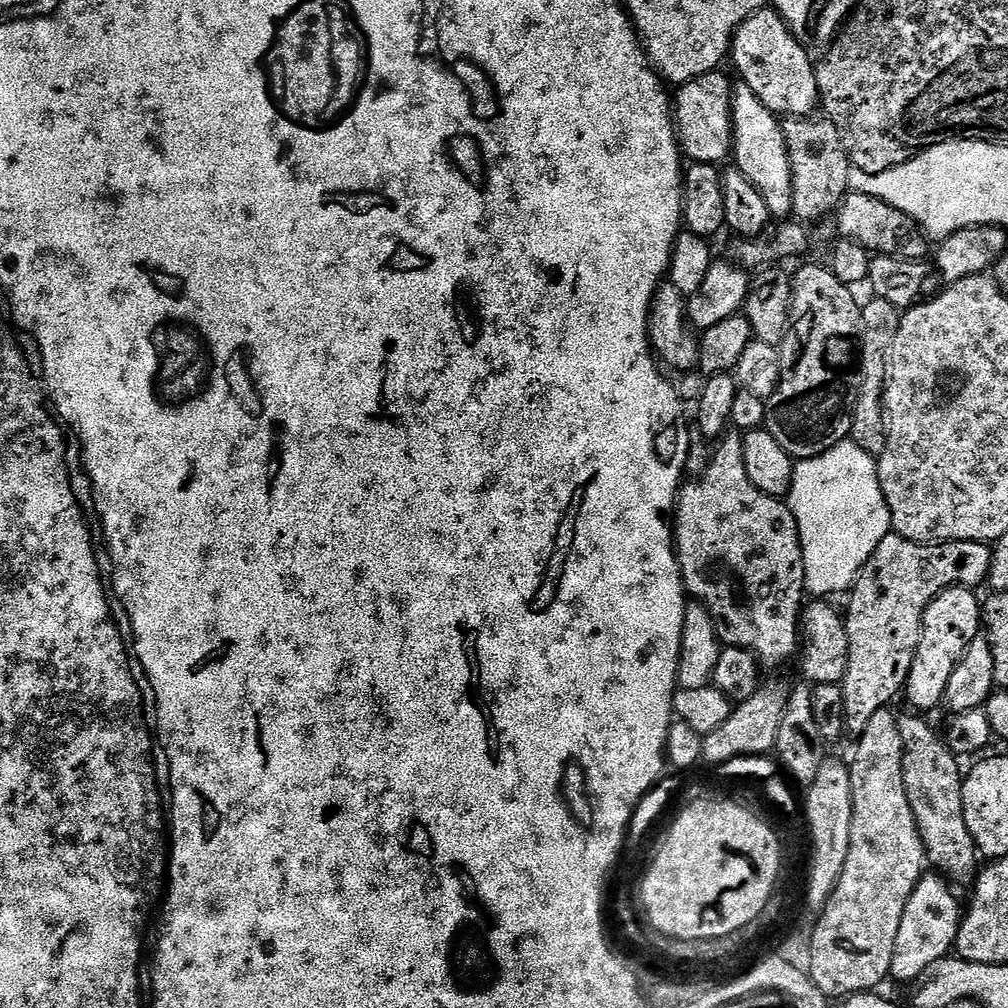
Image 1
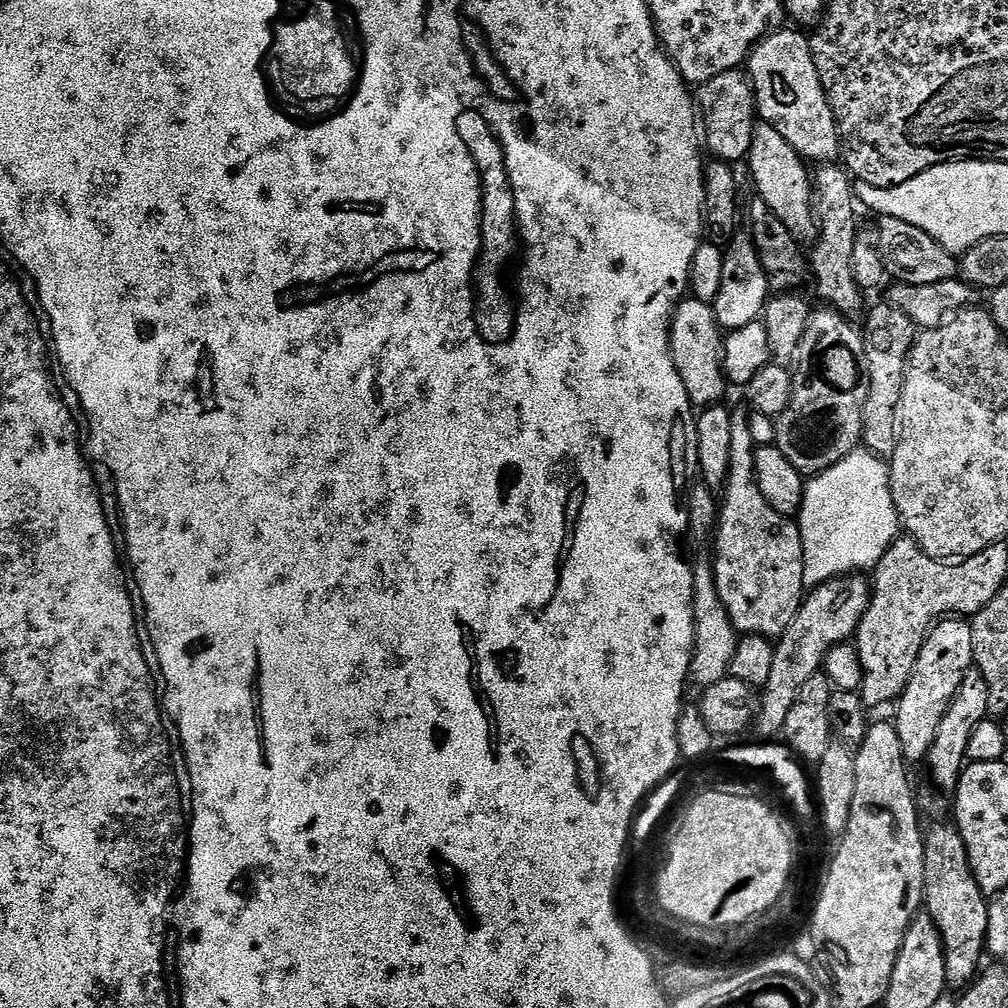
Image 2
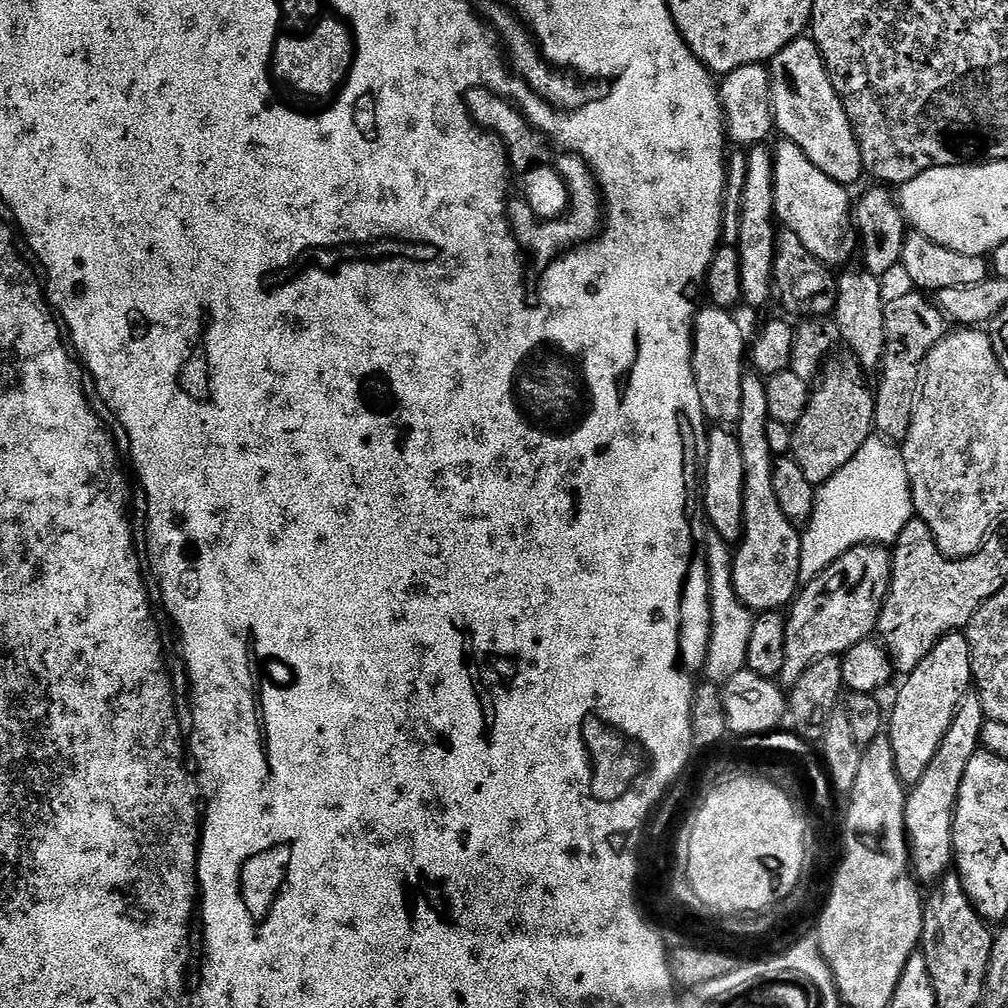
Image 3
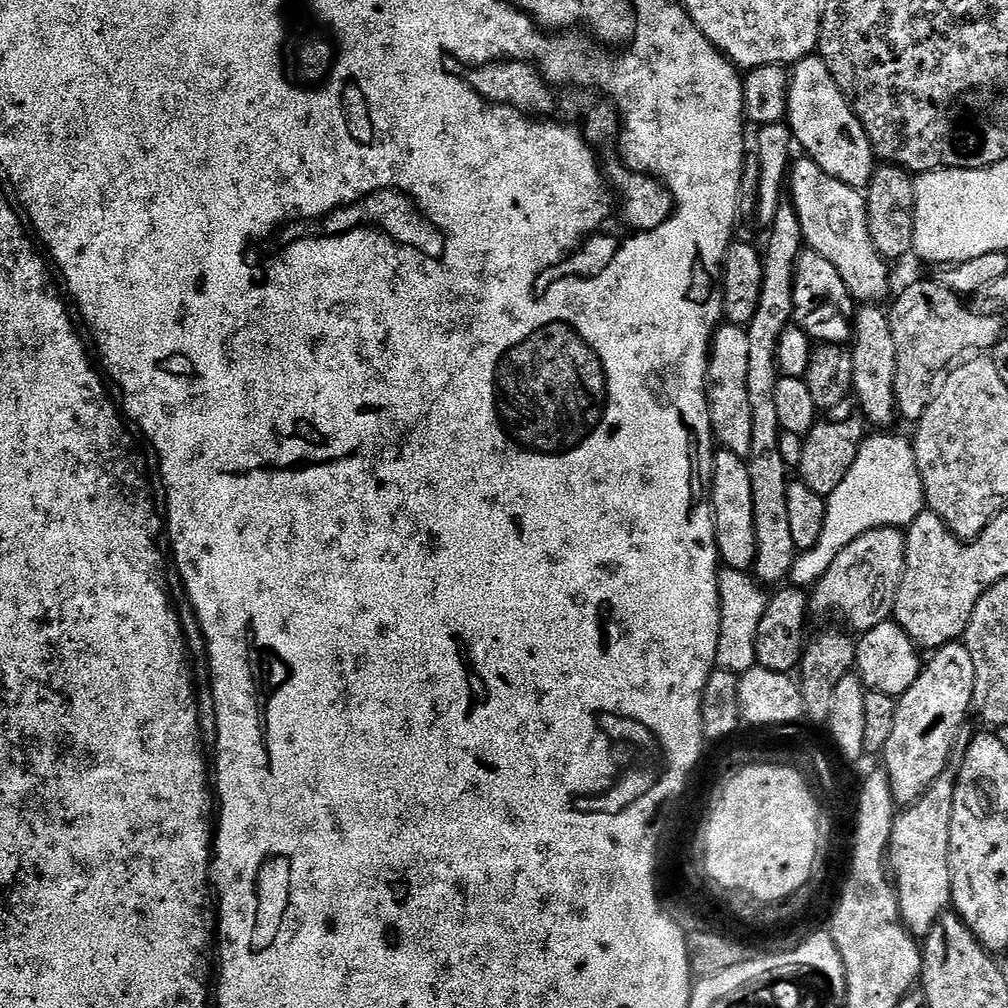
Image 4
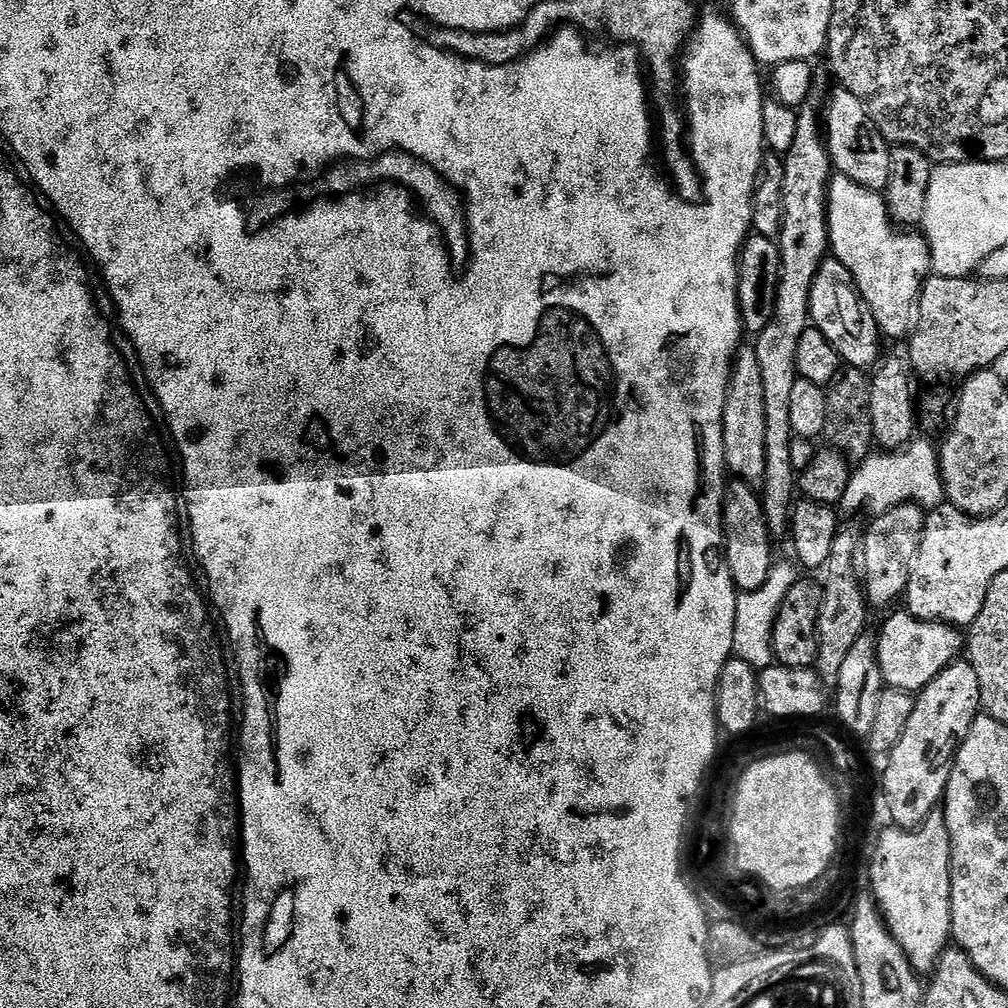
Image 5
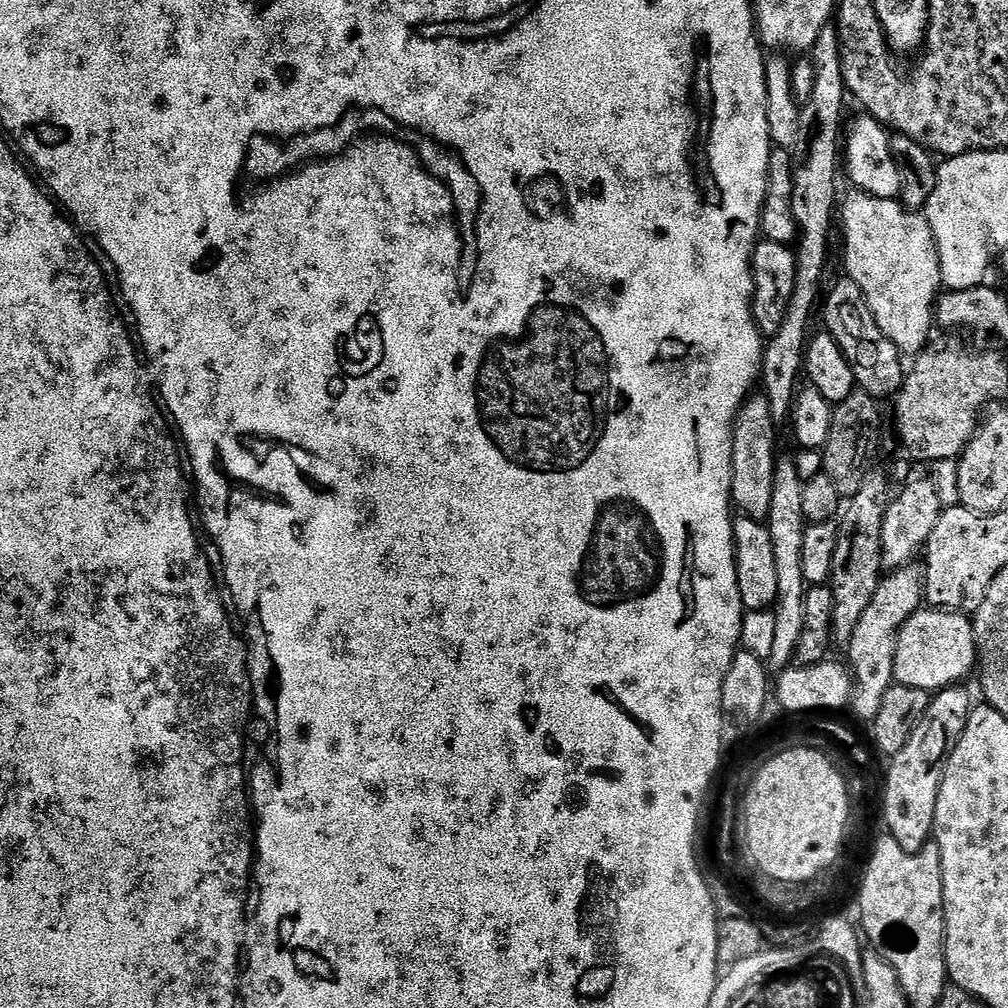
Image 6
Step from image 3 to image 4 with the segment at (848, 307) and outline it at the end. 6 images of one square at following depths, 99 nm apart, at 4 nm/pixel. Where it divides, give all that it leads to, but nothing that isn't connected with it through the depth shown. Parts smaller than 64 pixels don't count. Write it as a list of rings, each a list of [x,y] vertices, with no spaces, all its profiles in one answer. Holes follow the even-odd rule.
[[[866,304],[853,317],[853,339],[850,344],[854,362],[853,393],[865,421],[876,430],[888,430],[897,421],[894,378],[896,376],[896,349],[888,314],[877,305]]]

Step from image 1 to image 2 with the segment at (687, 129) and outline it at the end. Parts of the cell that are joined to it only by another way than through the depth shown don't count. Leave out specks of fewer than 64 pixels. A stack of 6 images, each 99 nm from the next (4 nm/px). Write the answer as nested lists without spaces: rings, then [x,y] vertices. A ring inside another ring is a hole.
[[[737,70],[718,74],[718,78],[710,78],[710,82],[699,85],[698,112],[702,117],[702,136],[706,141],[707,151],[709,148],[715,159],[725,162],[743,161],[752,145],[758,123],[756,94],[752,91],[749,77]]]

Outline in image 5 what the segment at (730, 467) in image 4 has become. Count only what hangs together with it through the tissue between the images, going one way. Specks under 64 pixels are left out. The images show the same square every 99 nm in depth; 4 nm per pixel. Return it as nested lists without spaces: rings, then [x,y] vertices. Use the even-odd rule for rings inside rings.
[[[733,479],[724,497],[724,547],[722,555],[728,564],[732,581],[741,593],[758,590],[766,582],[774,563],[774,538],[766,526],[760,497],[743,480]]]

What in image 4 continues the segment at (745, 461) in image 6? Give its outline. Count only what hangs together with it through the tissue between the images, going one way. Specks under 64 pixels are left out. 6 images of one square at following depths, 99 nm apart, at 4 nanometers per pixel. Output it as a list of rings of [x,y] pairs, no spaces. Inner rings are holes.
[[[721,323],[712,338],[708,353],[708,413],[712,435],[720,448],[747,457],[754,434],[753,415],[750,414],[750,393],[746,390],[746,370],[750,363],[750,338],[747,327]]]

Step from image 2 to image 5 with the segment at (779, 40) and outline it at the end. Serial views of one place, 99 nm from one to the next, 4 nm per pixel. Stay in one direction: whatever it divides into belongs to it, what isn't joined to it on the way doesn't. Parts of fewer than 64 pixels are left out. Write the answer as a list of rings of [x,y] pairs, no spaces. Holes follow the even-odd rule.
[[[833,87],[822,113],[822,128],[826,133],[828,156],[832,160],[833,169],[839,175],[858,182],[858,186],[868,188],[872,192],[883,193],[890,178],[890,145],[887,140],[882,139],[880,132],[872,124],[871,118],[866,114],[863,102],[854,98],[854,94],[850,94],[845,88]]]

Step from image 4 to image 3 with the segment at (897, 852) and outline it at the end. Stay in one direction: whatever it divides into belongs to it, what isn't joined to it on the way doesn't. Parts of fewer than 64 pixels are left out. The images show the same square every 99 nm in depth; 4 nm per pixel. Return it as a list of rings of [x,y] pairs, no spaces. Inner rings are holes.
[[[966,694],[956,708],[956,716],[946,730],[946,738],[938,746],[926,774],[907,789],[904,802],[904,829],[908,831],[908,851],[917,881],[935,882],[953,867],[952,822],[956,819],[956,799],[962,786],[962,774],[970,766],[970,758],[981,747],[980,735],[985,722],[979,695]]]

